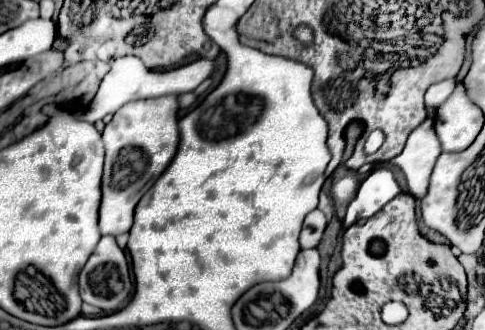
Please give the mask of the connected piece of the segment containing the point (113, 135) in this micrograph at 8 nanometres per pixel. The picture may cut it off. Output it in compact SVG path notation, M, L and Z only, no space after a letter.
M178 95L138 99L118 109L112 121L106 125L102 133L104 147L106 147L104 177L102 177L102 205L100 205L102 235L116 237L130 231L136 203L174 159L180 141L178 109L180 109Z

